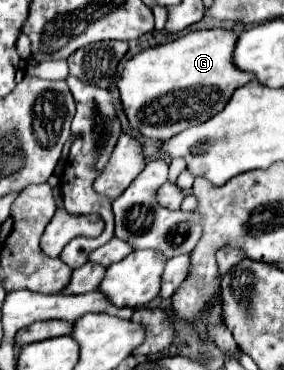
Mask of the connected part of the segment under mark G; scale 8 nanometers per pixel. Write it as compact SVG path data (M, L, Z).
M200 29L144 49L130 59L116 79L130 125L150 139L168 141L184 129L220 113L234 91L254 79L254 73L246 73L234 65L236 41L238 35L232 29Z

